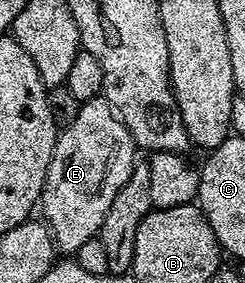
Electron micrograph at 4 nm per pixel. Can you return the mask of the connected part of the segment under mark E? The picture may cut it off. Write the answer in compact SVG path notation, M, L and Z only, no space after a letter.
M103 96L81 102L74 124L57 133L38 206L41 211L44 209L43 221L52 231L61 255L75 255L86 240L99 235L118 188L130 180L130 172L138 161L136 153L138 147L130 132Z

